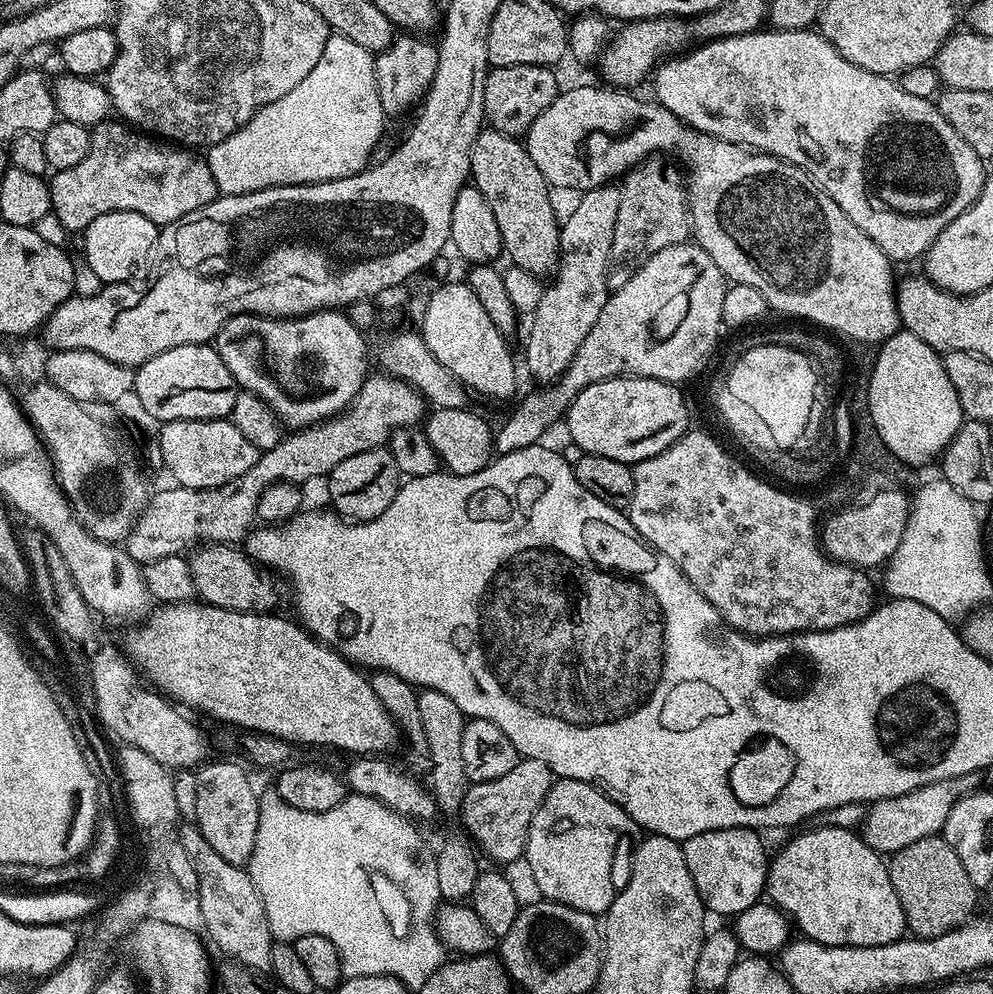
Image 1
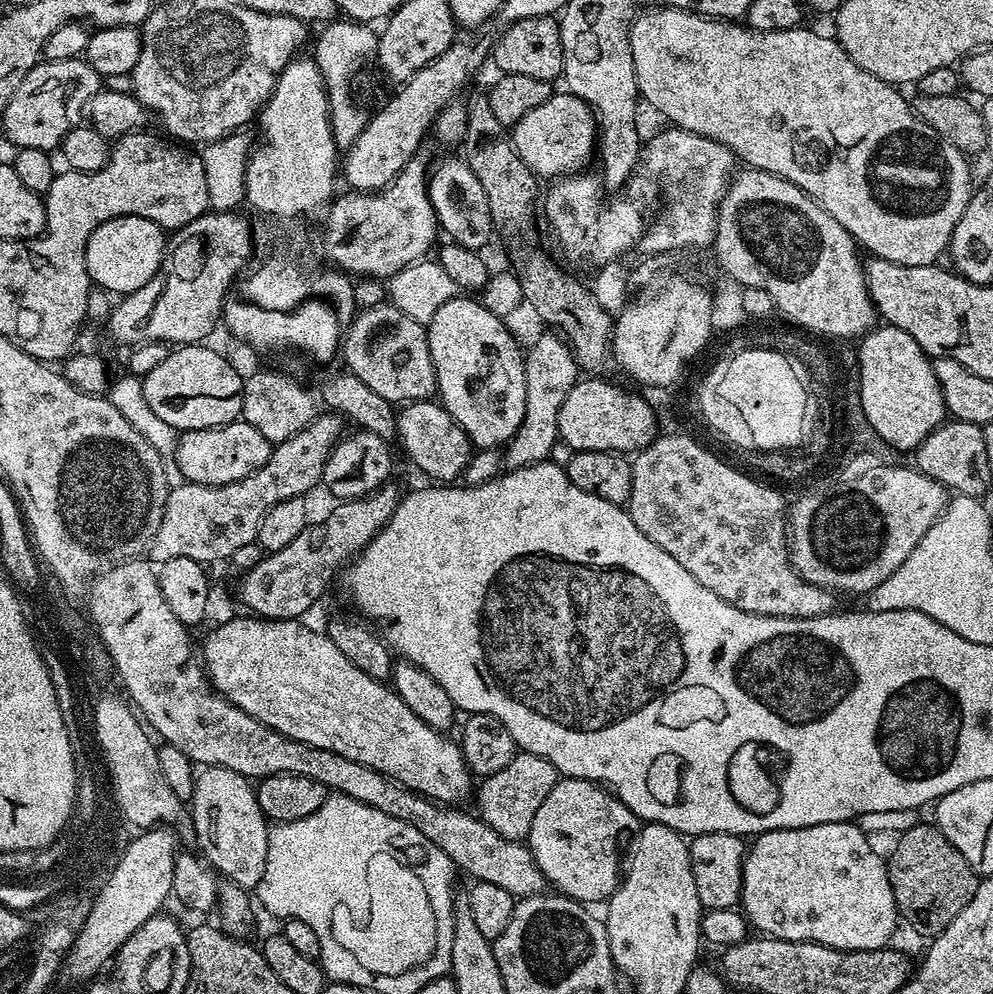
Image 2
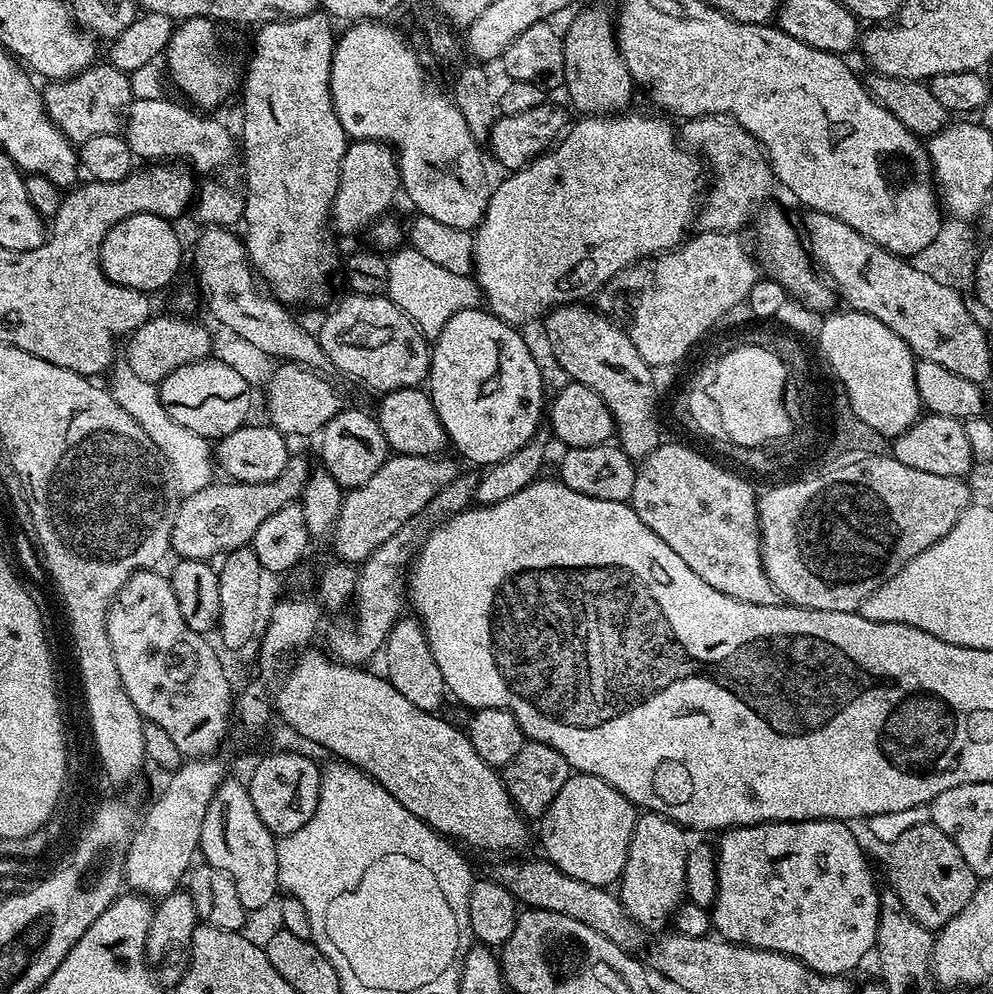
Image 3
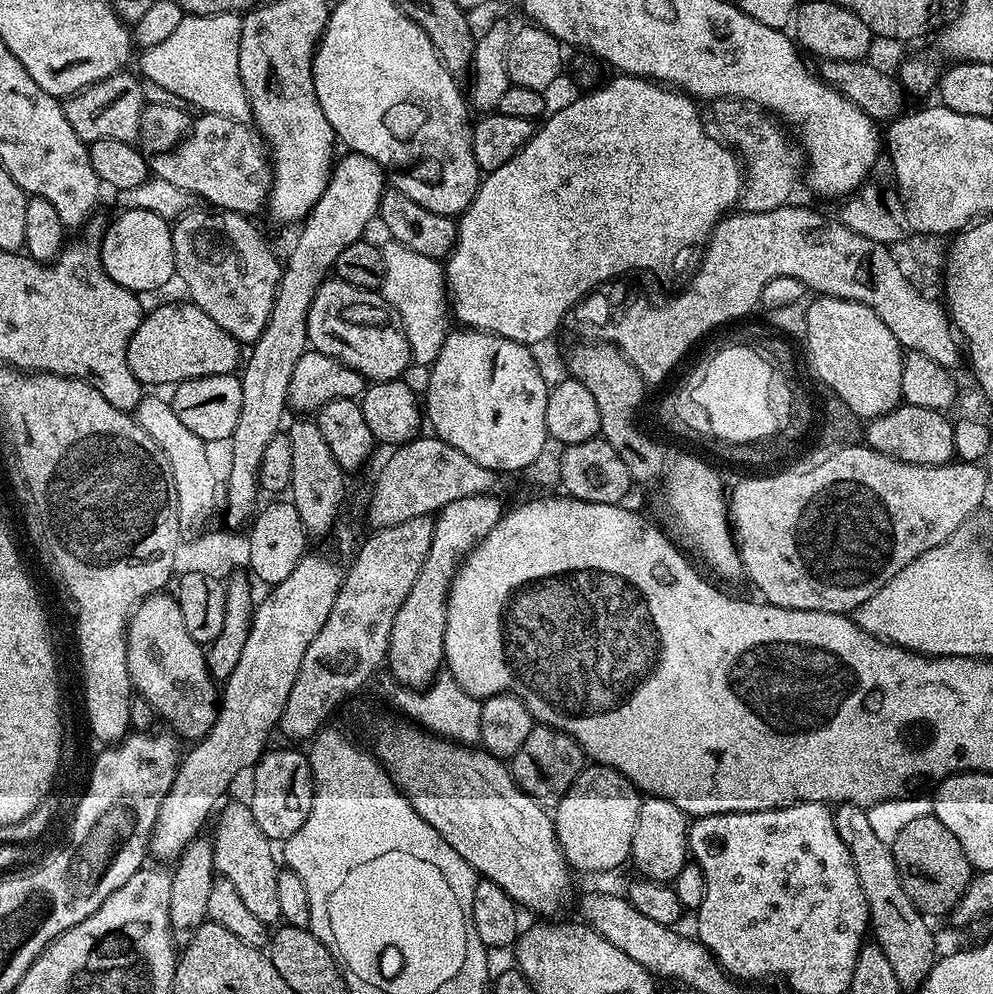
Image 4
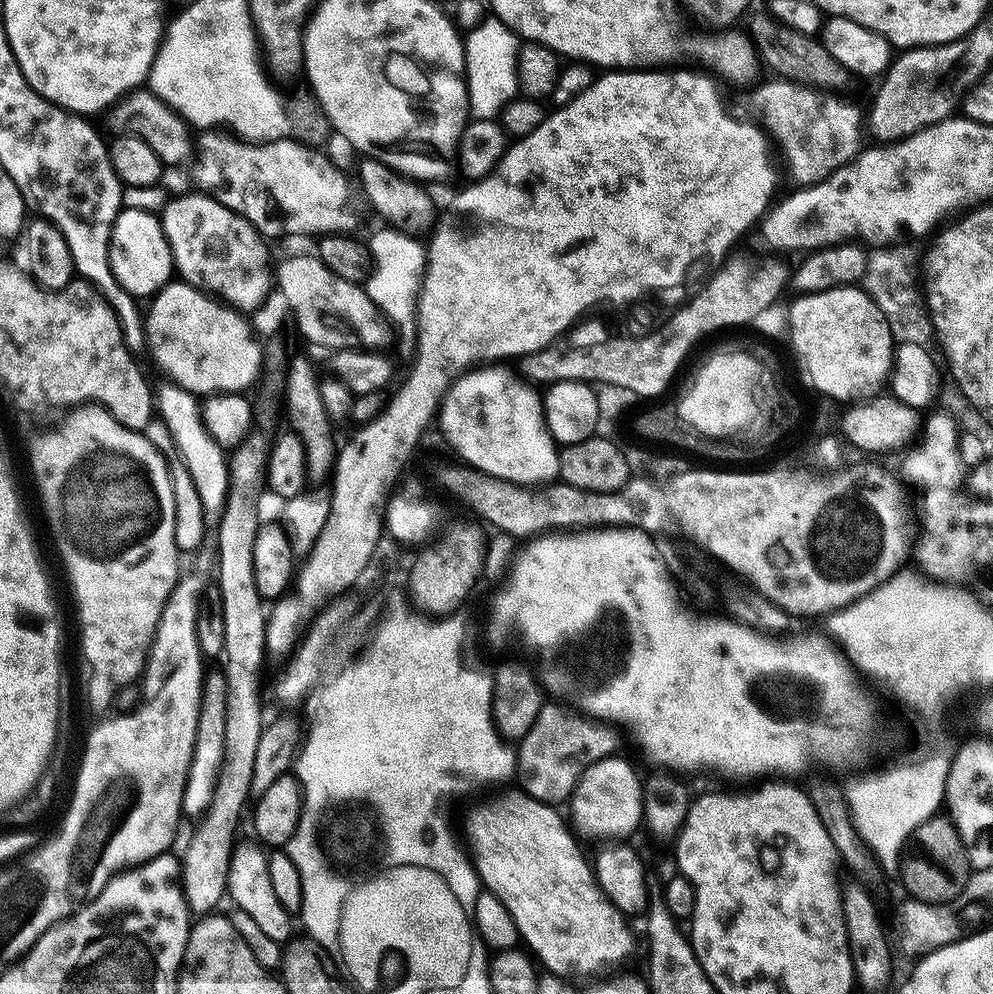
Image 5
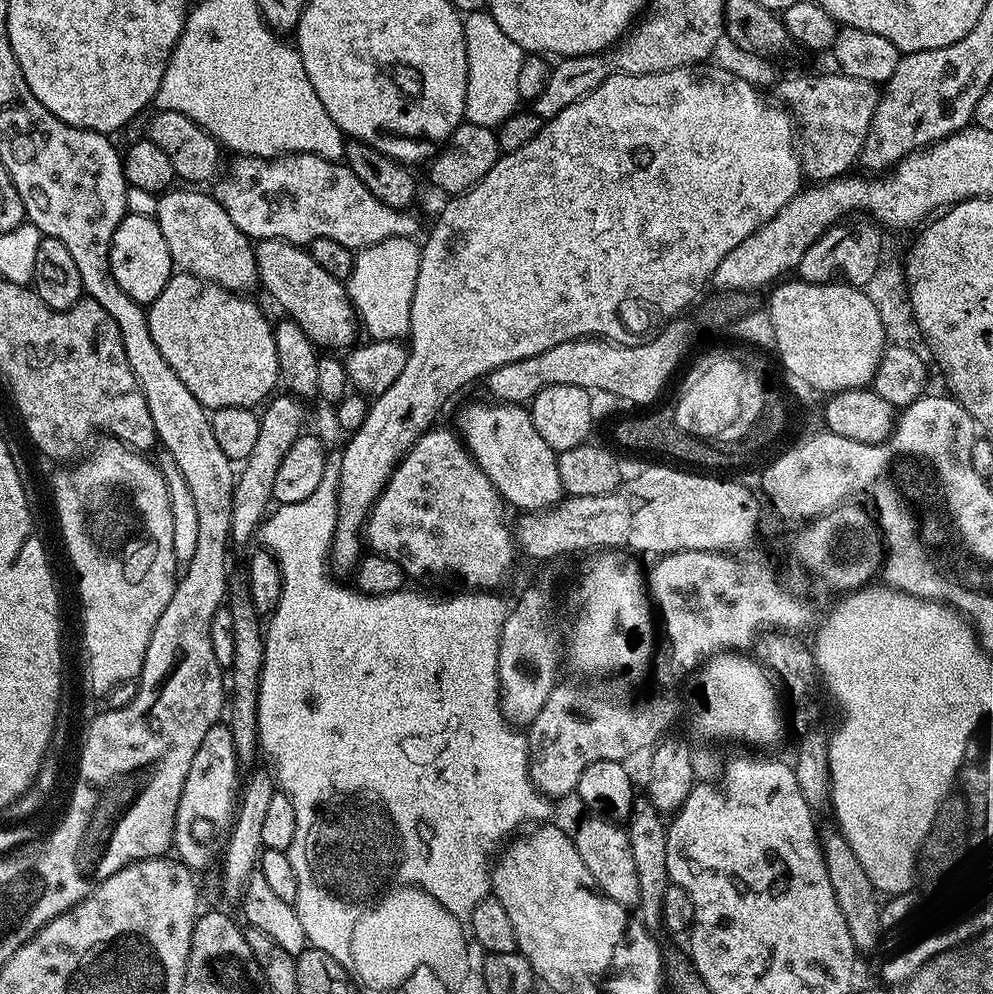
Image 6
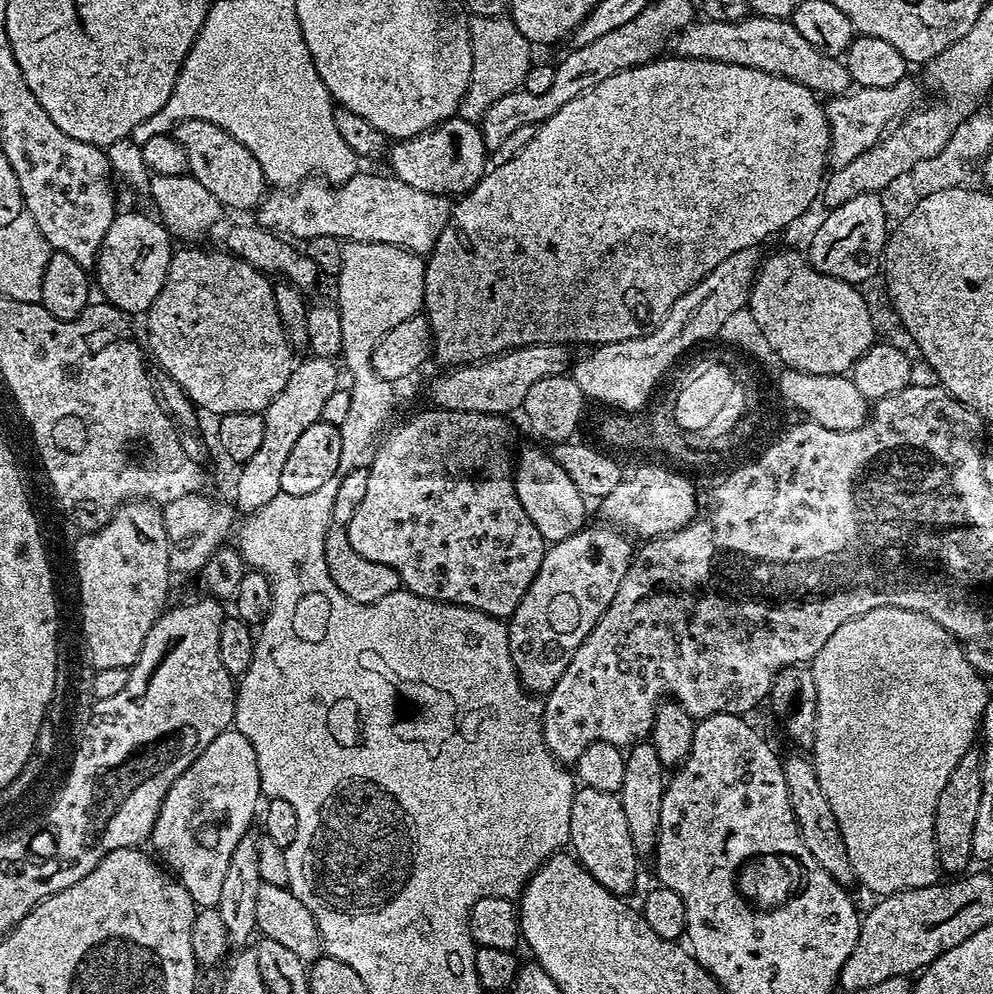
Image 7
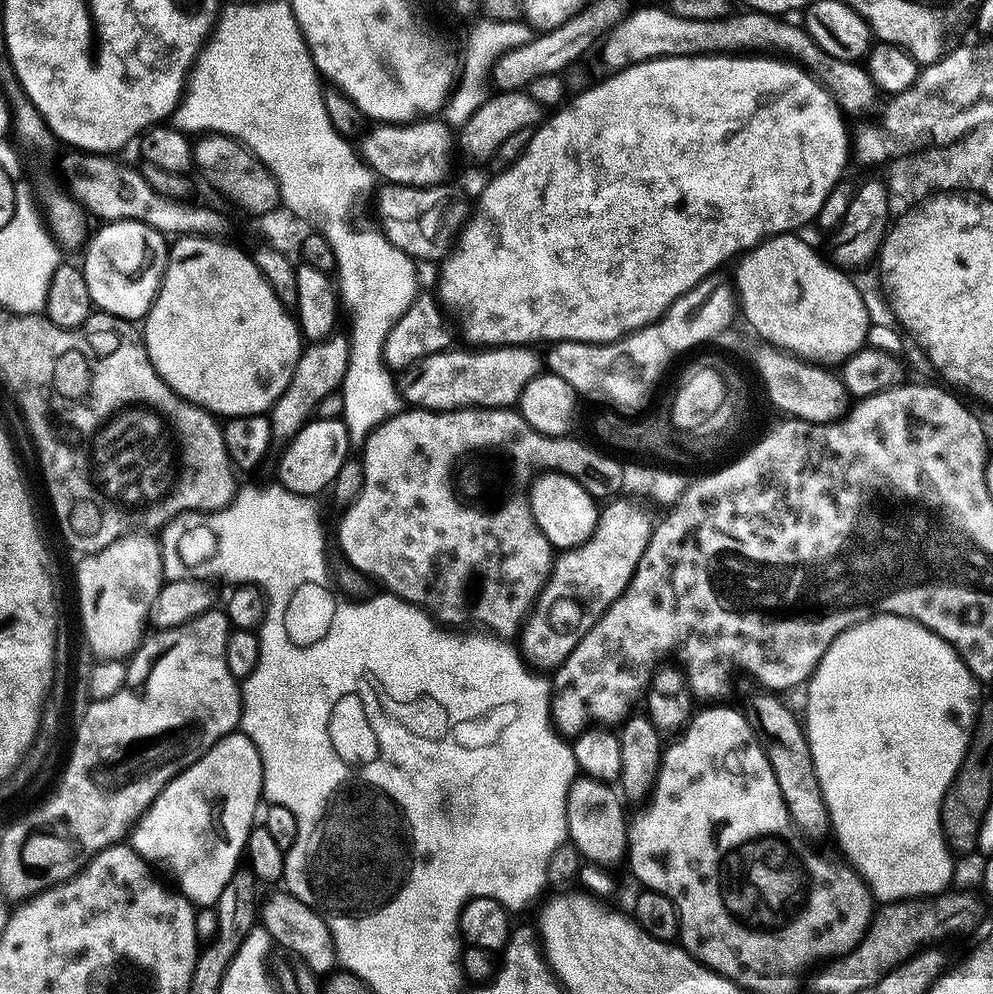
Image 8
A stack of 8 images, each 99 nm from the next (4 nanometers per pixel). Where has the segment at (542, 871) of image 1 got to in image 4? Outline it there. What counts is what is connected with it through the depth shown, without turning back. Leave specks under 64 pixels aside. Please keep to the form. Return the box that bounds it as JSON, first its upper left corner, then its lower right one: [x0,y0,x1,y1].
[554,766,641,872]

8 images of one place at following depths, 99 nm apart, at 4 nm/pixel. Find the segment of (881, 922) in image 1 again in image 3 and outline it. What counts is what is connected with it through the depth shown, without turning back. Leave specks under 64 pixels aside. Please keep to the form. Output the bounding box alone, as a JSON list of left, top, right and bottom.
[710,820,881,976]

